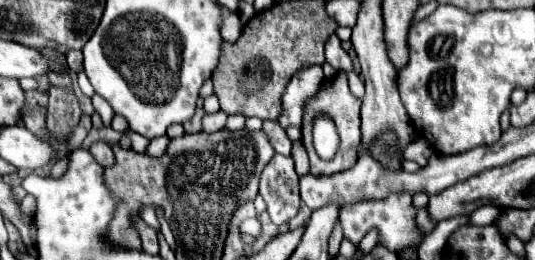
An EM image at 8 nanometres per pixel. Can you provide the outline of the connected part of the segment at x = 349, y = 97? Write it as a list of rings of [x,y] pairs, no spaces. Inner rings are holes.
[[[337,72],[333,78],[327,78],[319,90],[315,92],[313,98],[309,98],[303,106],[303,124],[301,124],[301,132],[303,132],[303,146],[309,154],[309,160],[311,160],[311,172],[313,174],[335,174],[335,172],[343,172],[347,168],[351,168],[355,162],[357,162],[357,150],[359,150],[359,144],[361,144],[361,118],[359,118],[359,112],[361,112],[361,100],[355,98],[349,90],[349,84],[347,84],[347,72]],[[315,112],[327,112],[333,120],[335,120],[335,126],[339,130],[339,138],[341,138],[341,146],[339,146],[339,152],[333,160],[329,162],[323,162],[319,156],[315,156],[315,148],[313,148],[313,142],[311,142],[311,126],[313,126],[313,114]]]

